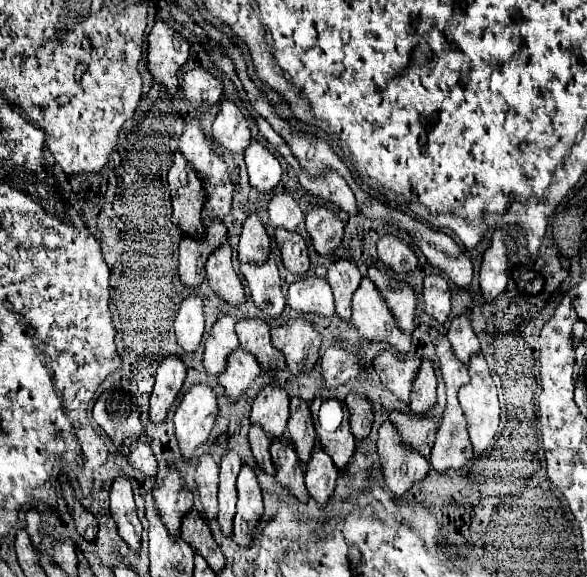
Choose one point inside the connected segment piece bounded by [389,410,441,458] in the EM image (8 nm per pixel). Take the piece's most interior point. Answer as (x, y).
(418, 430)

